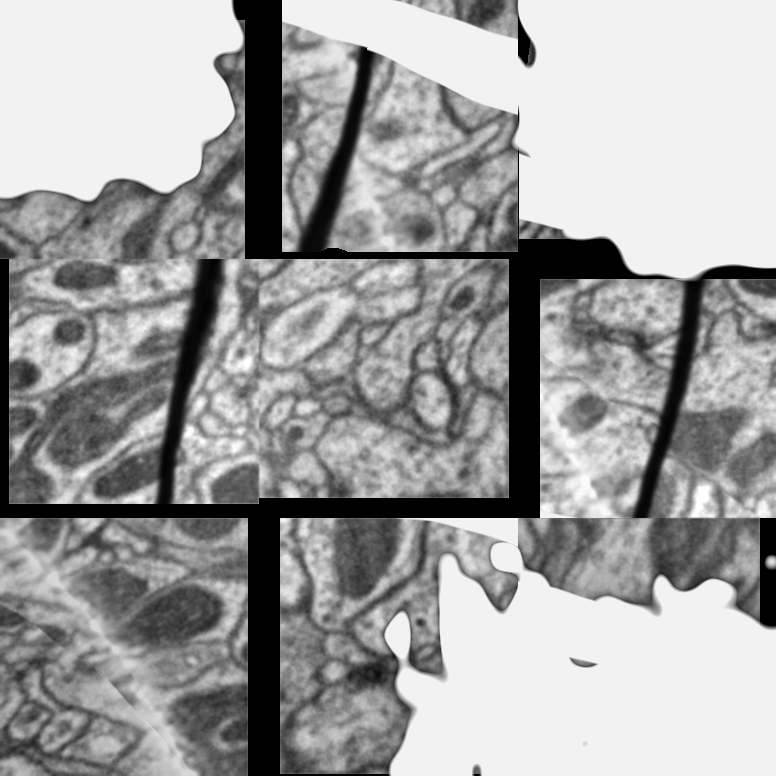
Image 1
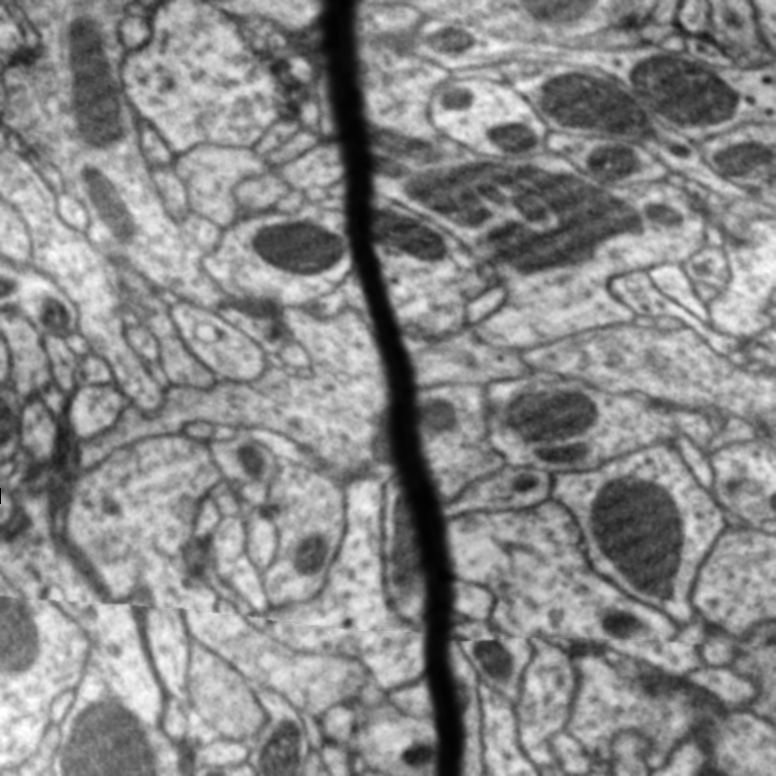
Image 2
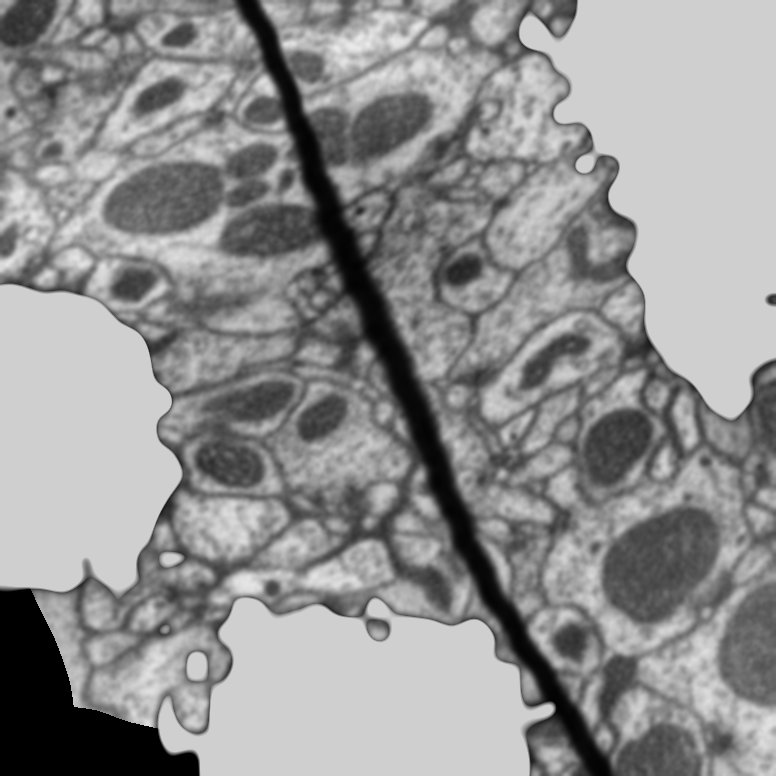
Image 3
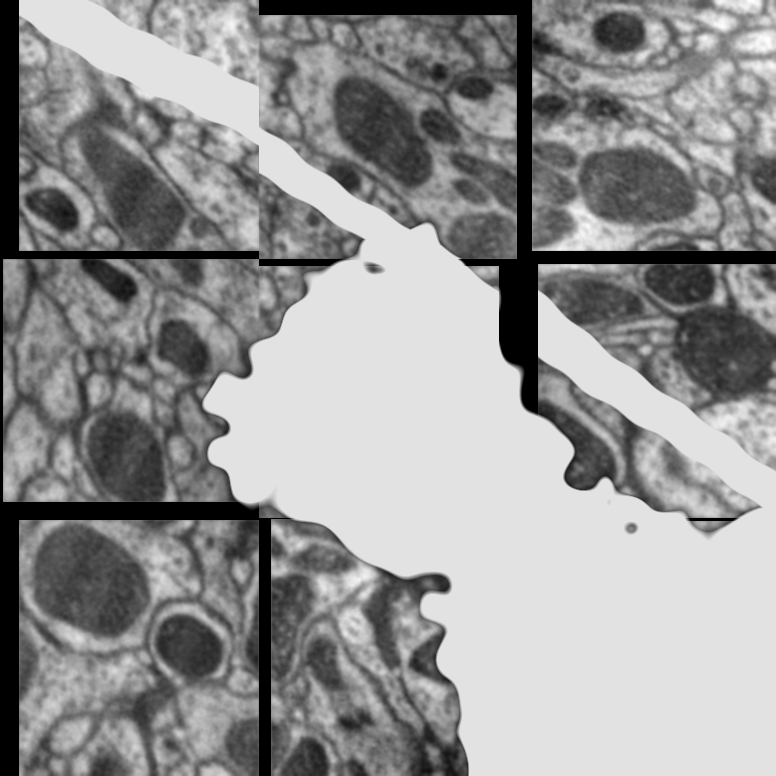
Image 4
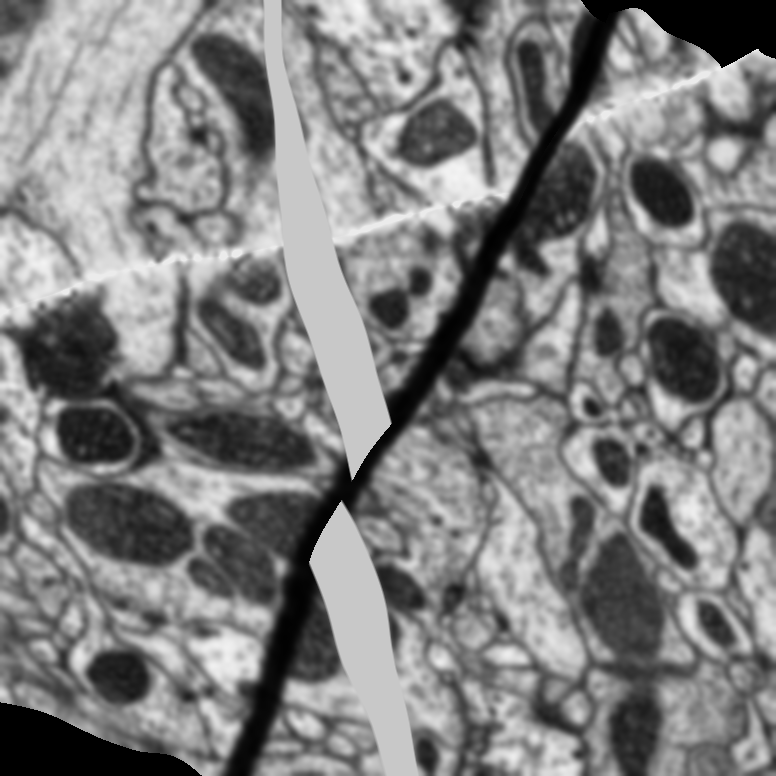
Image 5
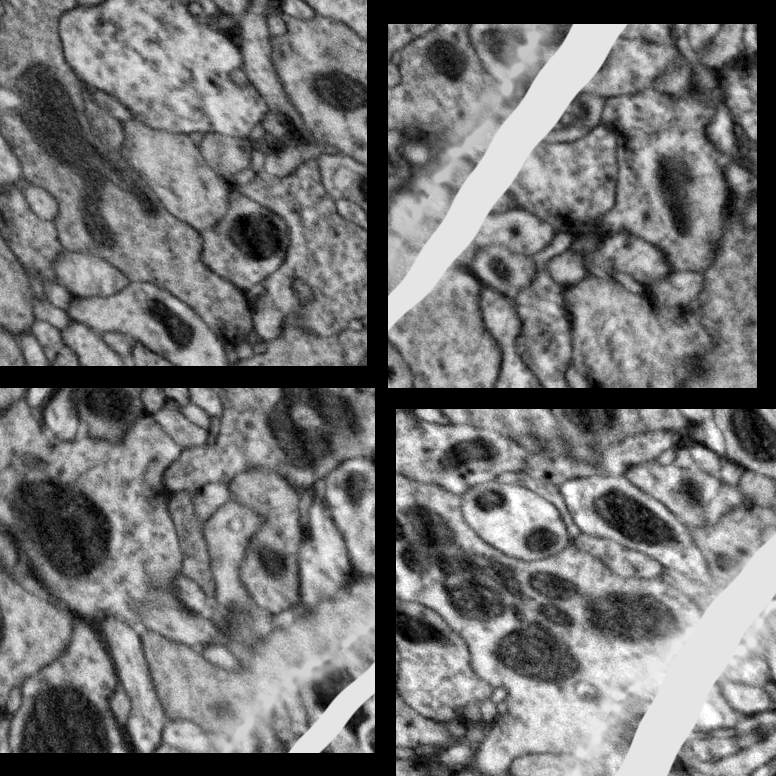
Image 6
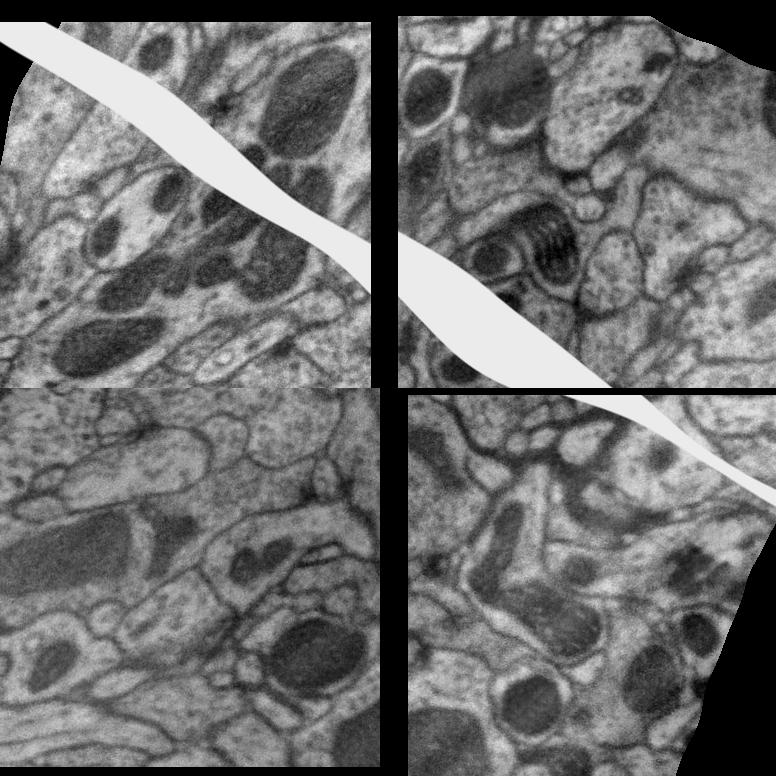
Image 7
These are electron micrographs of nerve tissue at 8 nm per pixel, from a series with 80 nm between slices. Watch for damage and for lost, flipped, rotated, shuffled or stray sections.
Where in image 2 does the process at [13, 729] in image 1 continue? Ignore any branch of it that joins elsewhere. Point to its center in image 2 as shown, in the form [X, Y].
[708, 265]

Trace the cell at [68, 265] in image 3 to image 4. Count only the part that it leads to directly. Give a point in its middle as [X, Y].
[748, 280]

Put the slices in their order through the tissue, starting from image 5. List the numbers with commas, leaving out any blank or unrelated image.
5, 4, 7, 3, 6, 1, 2

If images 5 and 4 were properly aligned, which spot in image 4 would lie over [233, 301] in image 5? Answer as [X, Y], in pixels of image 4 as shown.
[576, 469]

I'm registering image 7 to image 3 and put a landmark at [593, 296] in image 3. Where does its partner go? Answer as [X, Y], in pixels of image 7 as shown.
[189, 559]

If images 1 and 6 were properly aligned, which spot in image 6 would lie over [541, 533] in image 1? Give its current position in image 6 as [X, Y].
[202, 519]

